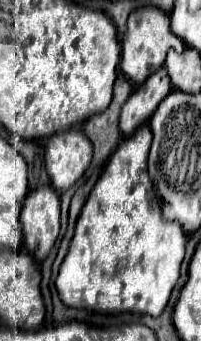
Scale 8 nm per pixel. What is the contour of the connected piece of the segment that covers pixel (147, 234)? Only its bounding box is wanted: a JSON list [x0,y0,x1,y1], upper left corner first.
[57,125,185,317]

